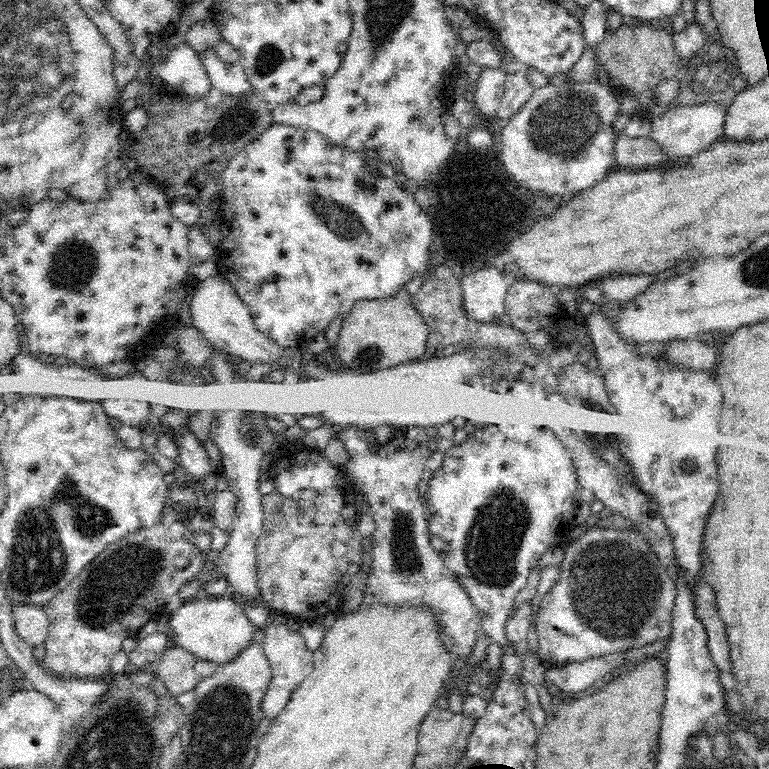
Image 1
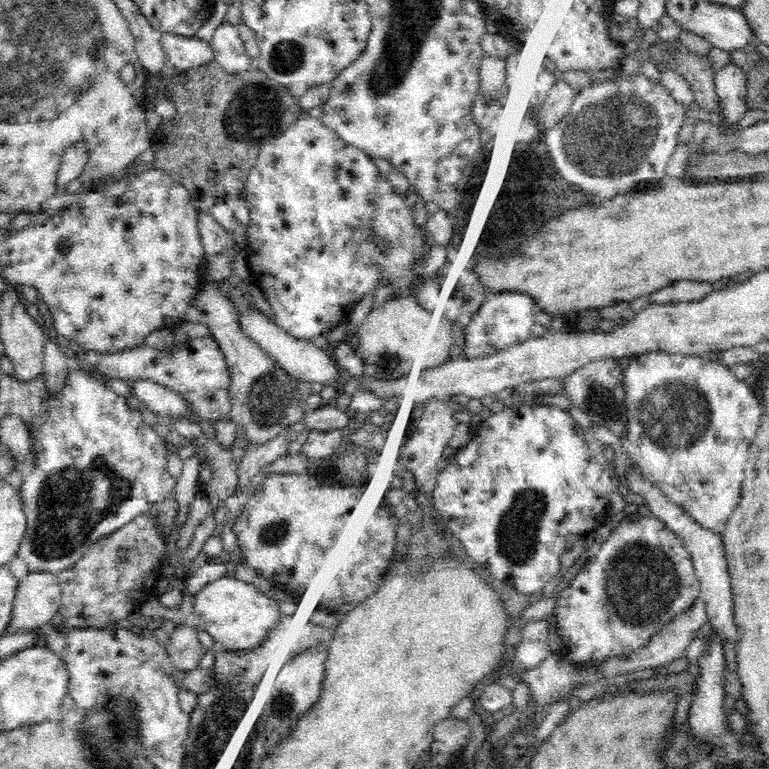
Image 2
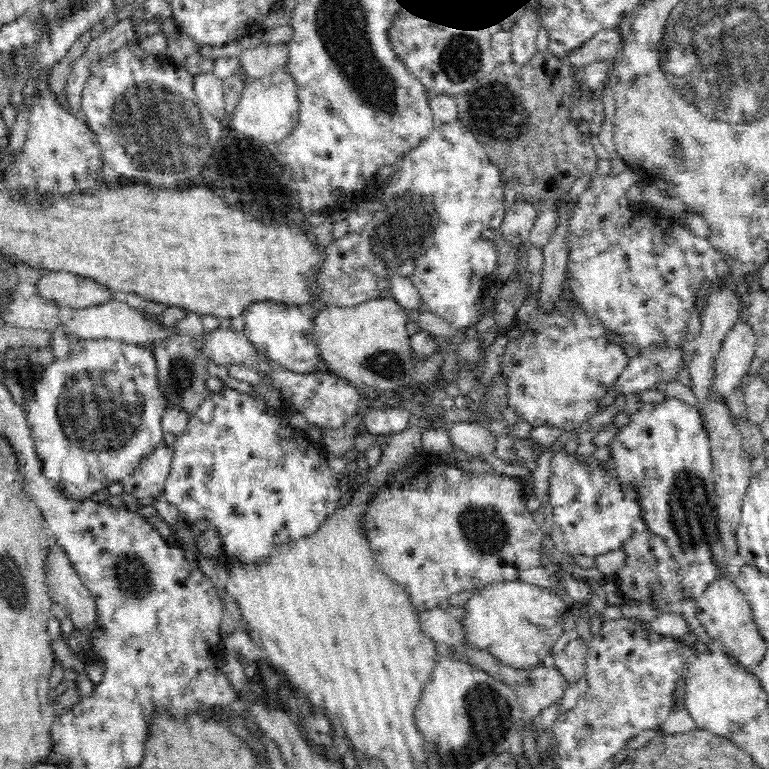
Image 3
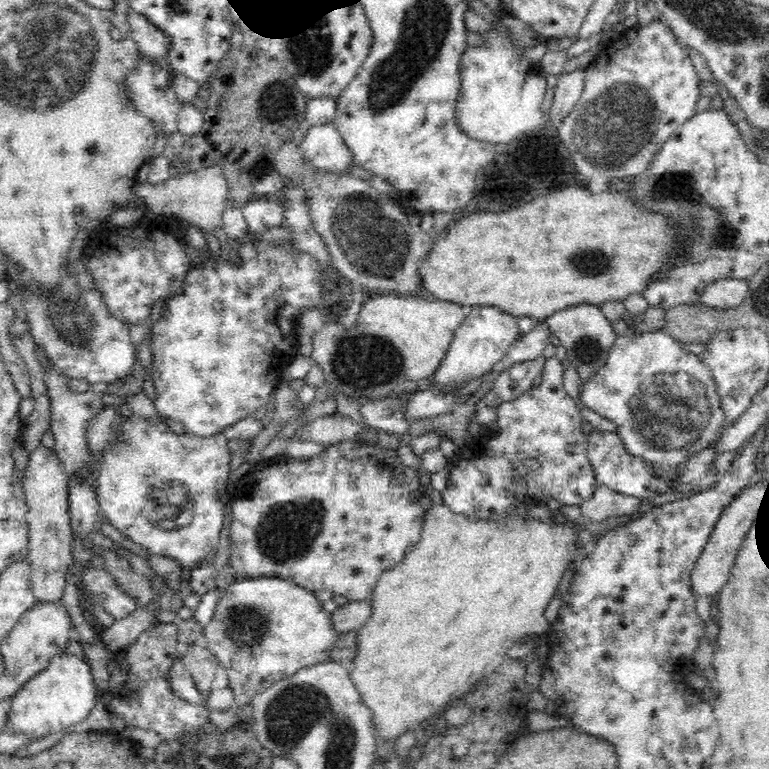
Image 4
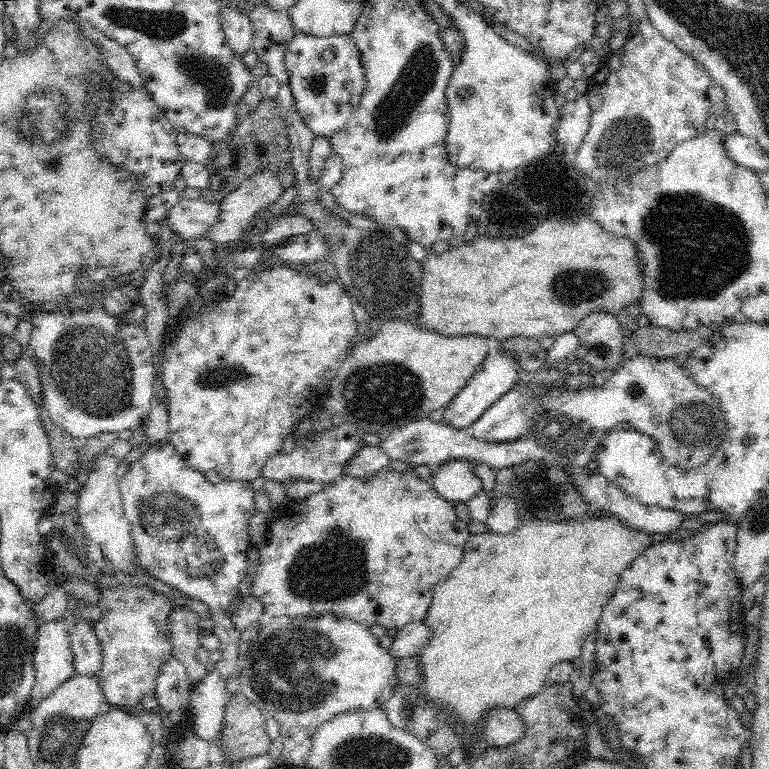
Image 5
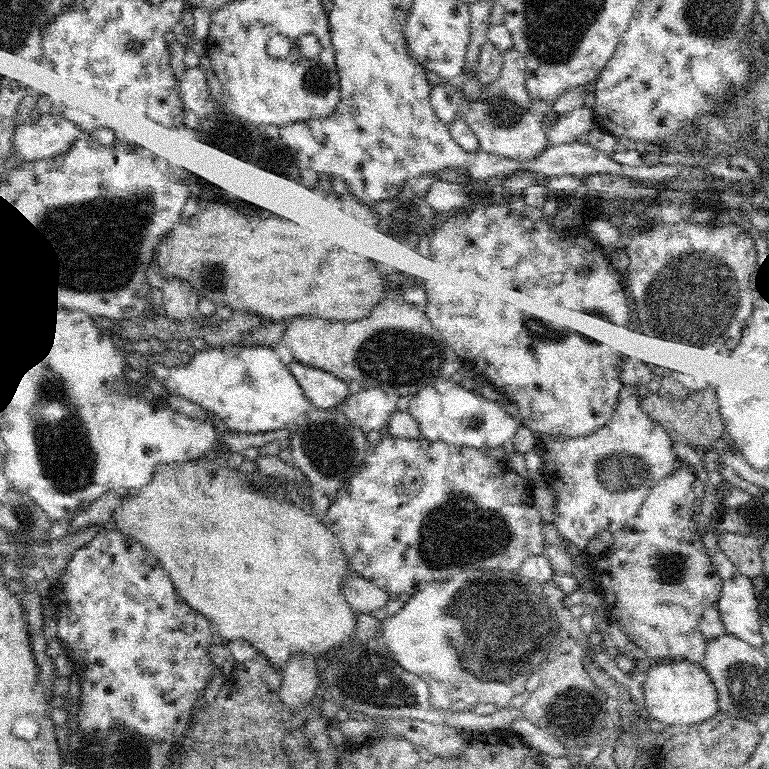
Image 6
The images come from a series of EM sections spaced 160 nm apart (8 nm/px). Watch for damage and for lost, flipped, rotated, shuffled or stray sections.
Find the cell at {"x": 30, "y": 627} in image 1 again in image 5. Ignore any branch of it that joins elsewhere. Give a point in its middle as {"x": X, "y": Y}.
{"x": 59, "y": 722}

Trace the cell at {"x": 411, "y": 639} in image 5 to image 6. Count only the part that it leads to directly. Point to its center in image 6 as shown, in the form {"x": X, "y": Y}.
{"x": 363, "y": 597}

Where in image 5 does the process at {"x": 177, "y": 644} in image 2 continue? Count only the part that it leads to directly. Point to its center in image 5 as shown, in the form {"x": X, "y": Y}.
{"x": 244, "y": 736}

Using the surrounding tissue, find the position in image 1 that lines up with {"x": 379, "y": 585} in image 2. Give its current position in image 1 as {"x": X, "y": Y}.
{"x": 359, "y": 596}

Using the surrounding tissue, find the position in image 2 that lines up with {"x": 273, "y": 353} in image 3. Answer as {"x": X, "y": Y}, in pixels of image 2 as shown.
{"x": 498, "y": 355}

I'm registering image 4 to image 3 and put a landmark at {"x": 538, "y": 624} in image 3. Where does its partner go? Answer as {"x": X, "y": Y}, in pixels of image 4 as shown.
{"x": 230, "y": 624}

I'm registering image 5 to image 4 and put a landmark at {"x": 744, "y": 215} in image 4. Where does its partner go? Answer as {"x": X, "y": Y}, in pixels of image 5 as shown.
{"x": 752, "y": 227}

